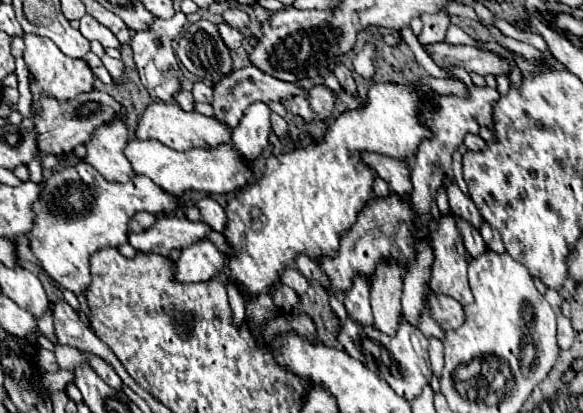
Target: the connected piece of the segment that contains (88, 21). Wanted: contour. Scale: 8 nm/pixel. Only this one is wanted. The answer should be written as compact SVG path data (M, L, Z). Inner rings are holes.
M84 16L82 20L80 20L80 32L88 38L88 40L98 40L98 42L102 42L104 46L120 46L120 42L116 42L116 38L114 38L114 34L110 36L110 30L106 30L106 28L102 28L92 16ZM108 32L108 38L104 36Z

